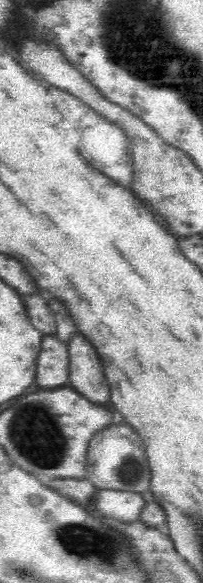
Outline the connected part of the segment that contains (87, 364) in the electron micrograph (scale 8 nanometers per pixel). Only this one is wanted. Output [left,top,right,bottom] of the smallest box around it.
[67,333,109,403]

